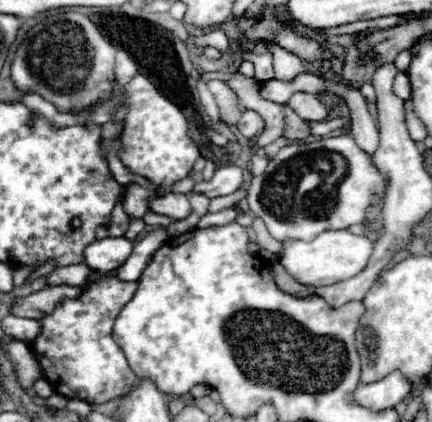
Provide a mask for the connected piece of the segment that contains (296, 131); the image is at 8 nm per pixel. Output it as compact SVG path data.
M287 106L287 128L283 136L289 140L305 140L309 136L307 122L303 122L289 106Z

